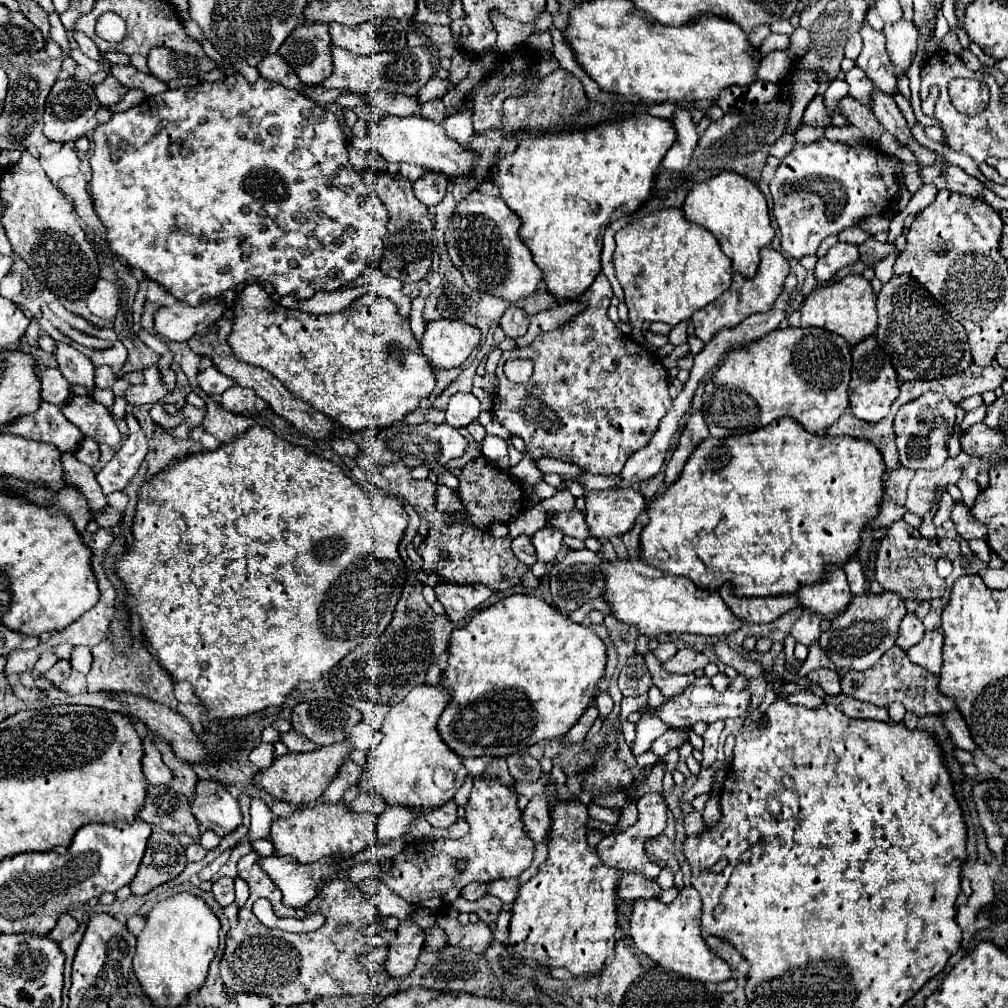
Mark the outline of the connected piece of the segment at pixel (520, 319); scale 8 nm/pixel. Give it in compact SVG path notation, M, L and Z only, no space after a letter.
M508 306L504 316L500 318L500 328L504 330L504 334L508 338L520 338L526 334L528 328L528 316L524 310L516 308L516 306Z

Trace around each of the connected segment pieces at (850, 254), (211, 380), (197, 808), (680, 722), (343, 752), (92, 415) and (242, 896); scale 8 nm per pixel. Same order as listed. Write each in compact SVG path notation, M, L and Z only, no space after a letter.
M838 242L834 248L828 250L826 256L822 256L818 262L816 262L816 268L814 268L814 276L816 280L828 280L832 274L836 274L840 268L848 266L848 264L854 264L858 260L858 246L854 244L842 244Z
M206 368L198 374L198 382L200 382L200 388L206 392L206 394L224 394L230 386L234 386L236 382L222 374L218 368Z
M200 780L196 788L196 800L192 804L196 820L224 838L242 824L238 800L216 780Z
M706 676L702 678L696 678L690 688L686 688L680 696L676 698L668 698L664 702L664 706L660 708L650 708L648 712L652 716L660 716L668 726L672 728L678 728L678 730L684 730L684 728L692 728L696 722L706 722L706 724L712 724L716 720L726 720L726 718L738 718L746 712L746 708L750 706L750 698L752 694L748 690L740 690L740 692L732 692L732 690L726 690L726 692L716 692L710 684L710 680Z
M342 742L342 744L318 748L314 752L306 752L306 754L292 754L290 752L286 756L276 758L268 770L258 772L252 778L252 784L266 790L276 800L282 800L282 802L288 802L288 804L302 806L302 804L308 804L308 802L316 802L318 798L322 798L324 790L328 788L328 784L336 776L340 764L344 762L344 758L348 756L350 750L352 750L352 746L348 742Z
M74 396L72 402L62 408L62 414L96 442L118 446L122 440L112 414L92 396Z
M236 878L234 882L236 882L236 900L234 900L234 904L238 908L242 908L246 904L246 900L248 900L248 886L246 886L246 882L242 878Z

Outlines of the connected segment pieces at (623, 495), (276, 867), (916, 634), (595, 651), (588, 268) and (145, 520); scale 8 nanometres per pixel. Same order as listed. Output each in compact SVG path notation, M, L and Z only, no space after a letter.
M598 490L586 496L588 534L598 540L622 536L644 510L646 500L638 490Z
M266 856L258 860L258 866L282 890L282 902L292 908L306 906L308 900L312 900L328 880L336 878L340 868L340 864L332 862L332 858L304 866L290 856Z
M908 612L904 616L904 620L902 620L902 624L900 624L900 634L898 634L896 644L902 650L908 650L910 646L918 644L922 638L924 638L924 624L922 624L922 620L916 614Z
M514 594L474 614L464 628L450 634L448 652L448 666L440 686L452 692L452 696L438 718L436 730L444 744L460 758L510 756L532 746L536 740L564 736L598 694L598 682L606 666L606 646L592 628L574 624L554 606L526 594Z
M646 114L610 120L580 132L562 132L562 136L524 138L512 154L506 154L496 162L492 184L500 188L500 196L510 210L520 216L520 238L532 252L536 266L542 270L548 294L560 300L572 300L588 290L600 274L600 252L606 226L620 216L634 214L650 200L658 166L674 140L676 132L668 120Z
M252 426L240 438L222 444L212 452L188 454L174 460L160 470L158 476L142 484L132 524L132 542L122 556L114 558L114 572L126 588L122 602L126 604L128 614L132 614L132 610L138 614L140 634L152 646L158 664L162 664L176 682L188 680L192 684L194 694L200 698L210 718L248 716L268 706L280 706L298 682L320 680L324 672L334 668L364 638L380 636L386 630L394 604L402 594L402 584L406 582L406 566L398 554L406 524L408 514L396 496L364 490L344 476L334 462L318 458L302 446L292 446L268 428Z

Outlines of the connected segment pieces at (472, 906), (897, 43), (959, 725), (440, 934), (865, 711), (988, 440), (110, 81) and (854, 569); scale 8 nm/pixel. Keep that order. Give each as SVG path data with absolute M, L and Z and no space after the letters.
M484 896L476 902L466 902L464 908L462 908L462 902L466 902L464 898L458 898L452 906L458 910L458 912L474 912L478 914L478 918L486 924L496 924L496 918L502 910L502 900L498 900L496 896Z
M900 20L896 24L884 26L882 32L886 32L886 50L896 68L896 74L908 70L918 50L916 26L908 20Z
M952 710L952 712L946 712L942 718L944 718L944 728L950 734L950 740L958 748L972 752L976 748L976 744L974 744L972 736L970 736L970 730L966 728L966 722L962 720L962 714L958 710Z
M432 926L428 930L424 930L424 950L426 952L436 952L436 950L442 950L446 946L446 934L440 926Z
M838 694L838 696L828 696L826 704L834 704L838 710L842 710L848 718L870 718L870 720L880 720L880 722L890 722L888 710L878 708L874 704L864 704L860 700L854 700L850 696Z
M978 422L974 424L962 438L962 450L972 454L980 454L980 456L990 456L990 452L998 452L1000 446L1004 442L1004 436L992 428L988 428L986 424Z
M108 74L108 78L104 82L96 84L94 90L102 104L114 104L114 102L122 100L124 94L128 92L128 88L122 88L122 84L118 84L118 80L112 74Z
M850 558L846 564L844 564L844 572L848 576L848 586L852 590L852 594L864 594L864 570L860 566L860 562L856 558Z

